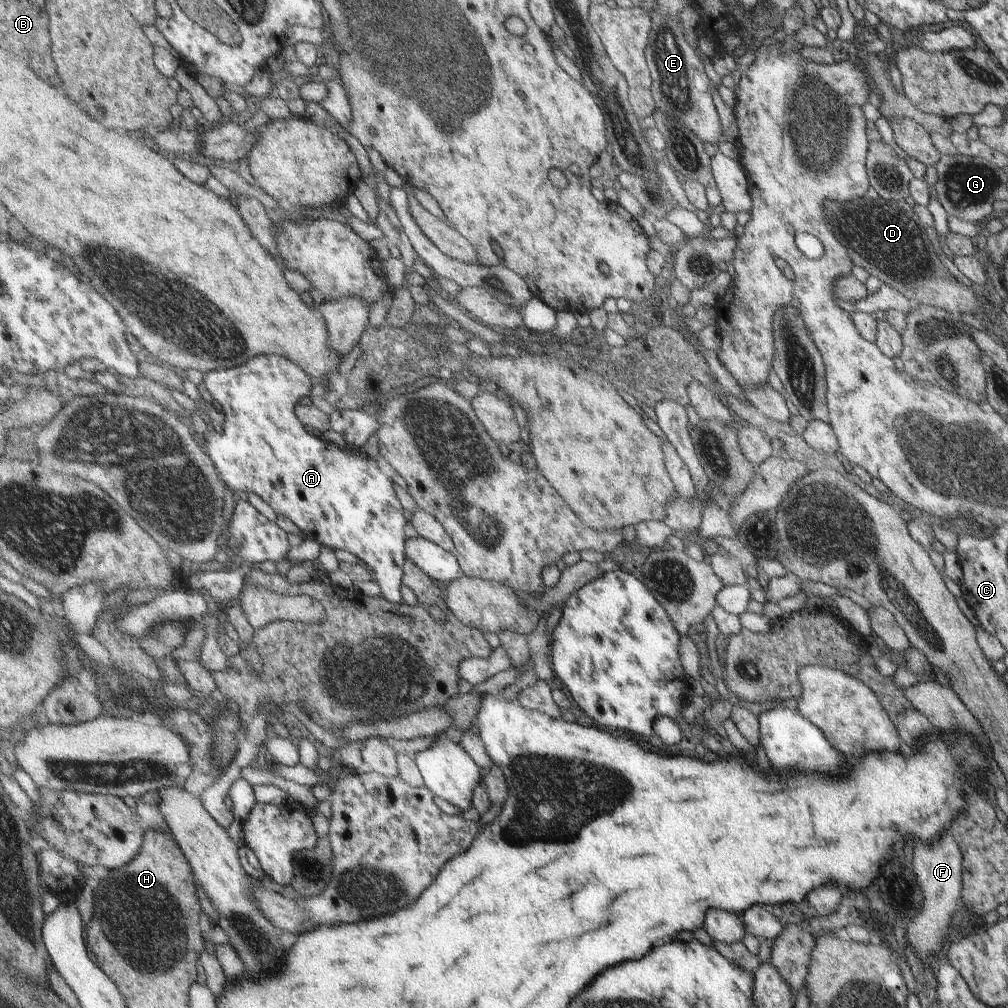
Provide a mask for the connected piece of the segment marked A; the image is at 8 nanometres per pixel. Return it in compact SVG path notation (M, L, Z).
M281 354L260 355L254 357L250 362L245 362L244 366L224 367L207 372L204 385L210 392L212 399L221 404L223 413L228 416L228 420L226 424L222 424L223 431L221 433L208 430L206 451L214 459L227 486L231 487L235 493L240 494L243 498L248 491L257 493L278 514L290 518L308 538L317 540L322 545L335 550L352 552L364 560L370 569L374 570L376 579L382 585L384 596L392 602L402 603L404 602L402 586L405 585L405 570L408 566L408 539L409 533L412 532L412 518L408 518L408 510L404 509L403 502L400 502L400 490L396 490L396 474L388 474L389 460L381 452L380 458L367 458L361 452L357 455L350 454L350 452L346 452L346 448L342 448L343 446L330 440L329 435L310 434L306 430L307 426L300 420L297 413L297 401L302 400L304 396L311 396L314 384L313 378L309 376L303 366L298 366L294 360L284 358Z

